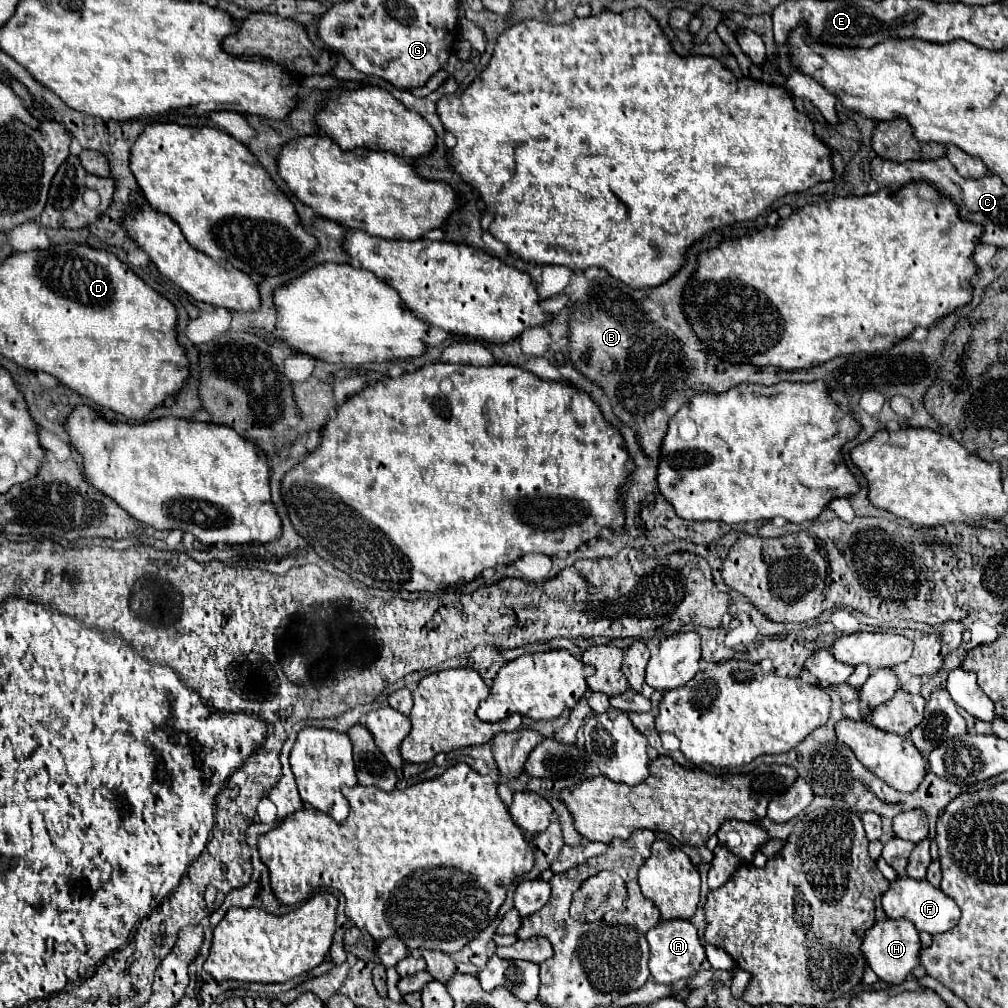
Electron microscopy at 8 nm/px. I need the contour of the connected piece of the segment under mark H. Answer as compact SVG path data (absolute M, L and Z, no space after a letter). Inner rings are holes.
M883 919L877 921L863 939L863 953L867 957L869 967L877 973L879 979L887 981L889 985L903 983L905 979L911 977L911 971L919 965L919 955L921 955L921 941L919 941L919 931L915 925L907 919Z

